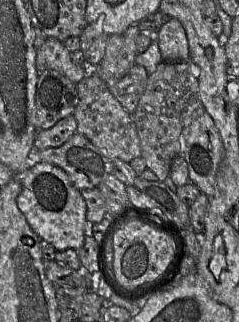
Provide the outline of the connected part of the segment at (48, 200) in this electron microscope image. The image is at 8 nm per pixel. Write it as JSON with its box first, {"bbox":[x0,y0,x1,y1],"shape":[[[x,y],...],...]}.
{"bbox":[17,162,87,251],"shape":[[[39,162],[18,174],[21,183],[21,193],[17,197],[17,205],[24,214],[31,229],[44,241],[51,243],[57,251],[66,249],[79,250],[85,242],[87,206],[81,191],[70,181],[68,174],[58,166]]]}

